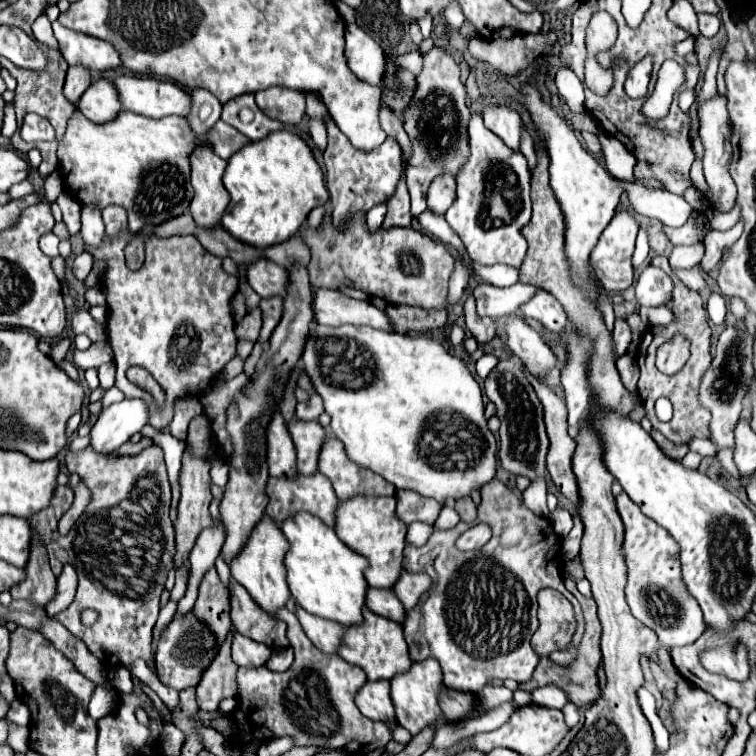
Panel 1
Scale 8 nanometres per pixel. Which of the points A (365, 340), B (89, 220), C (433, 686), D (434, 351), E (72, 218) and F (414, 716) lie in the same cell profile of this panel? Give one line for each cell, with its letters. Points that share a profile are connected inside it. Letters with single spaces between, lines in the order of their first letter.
A D
B
C F
E

